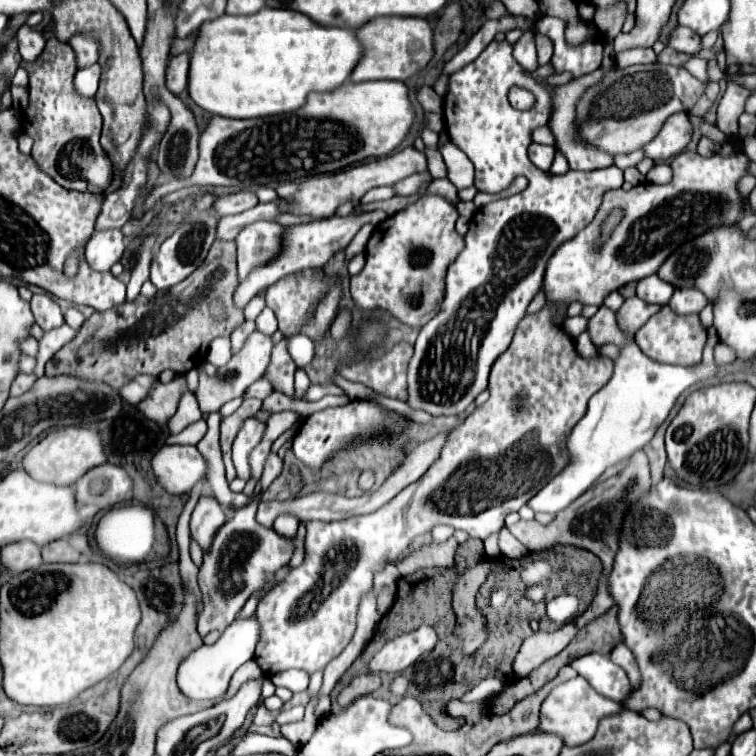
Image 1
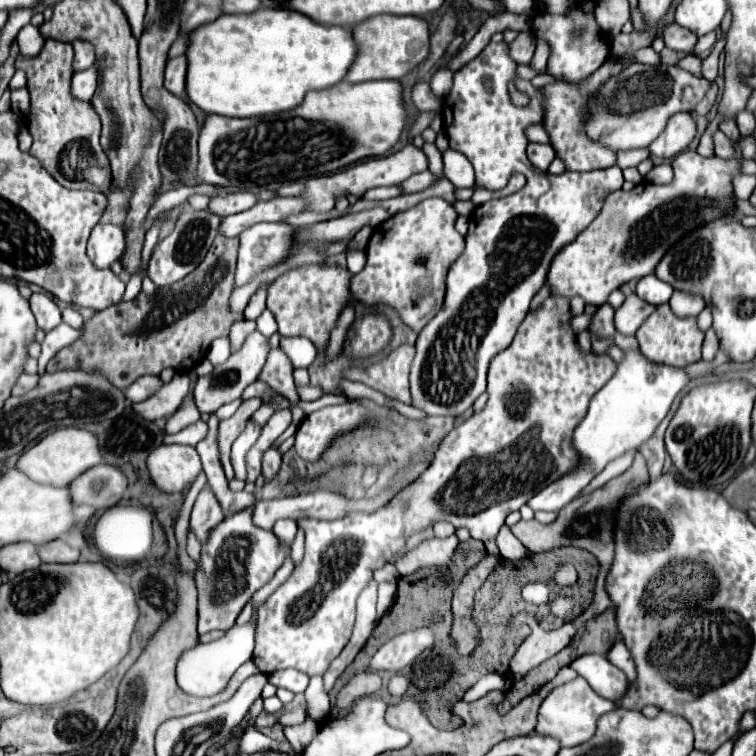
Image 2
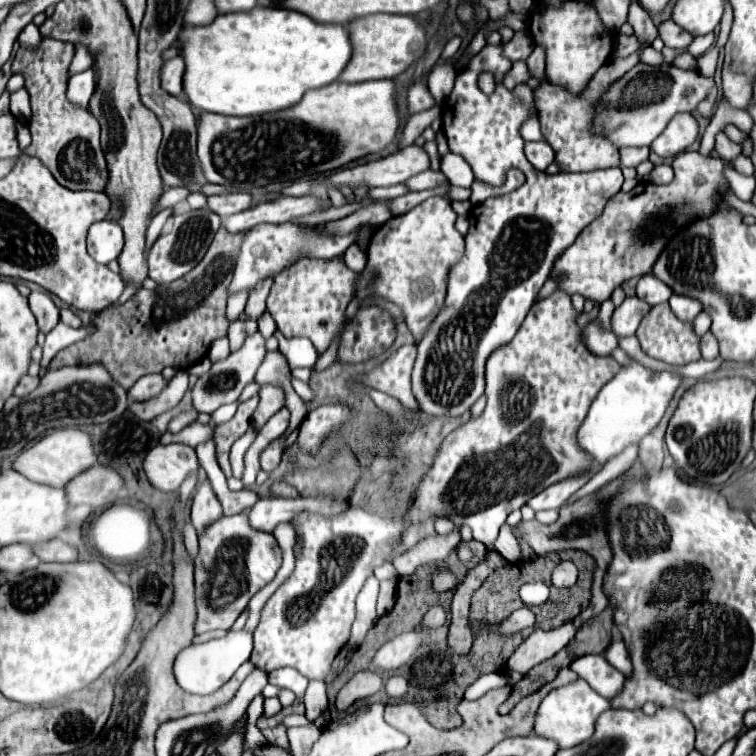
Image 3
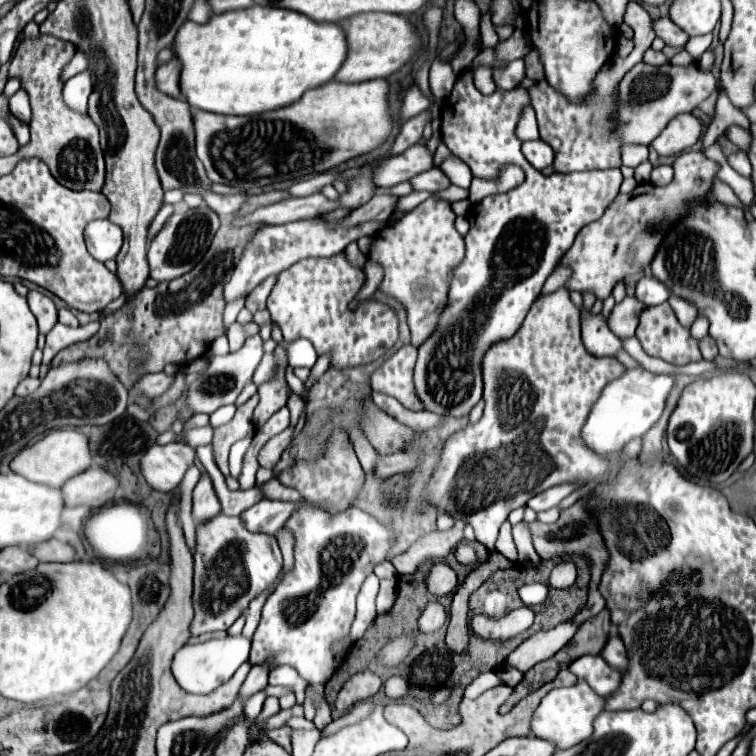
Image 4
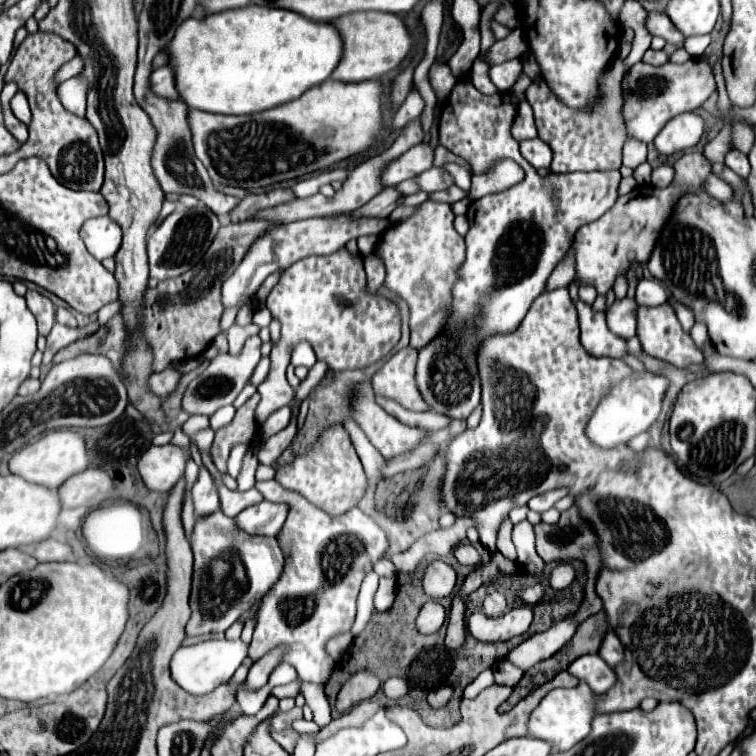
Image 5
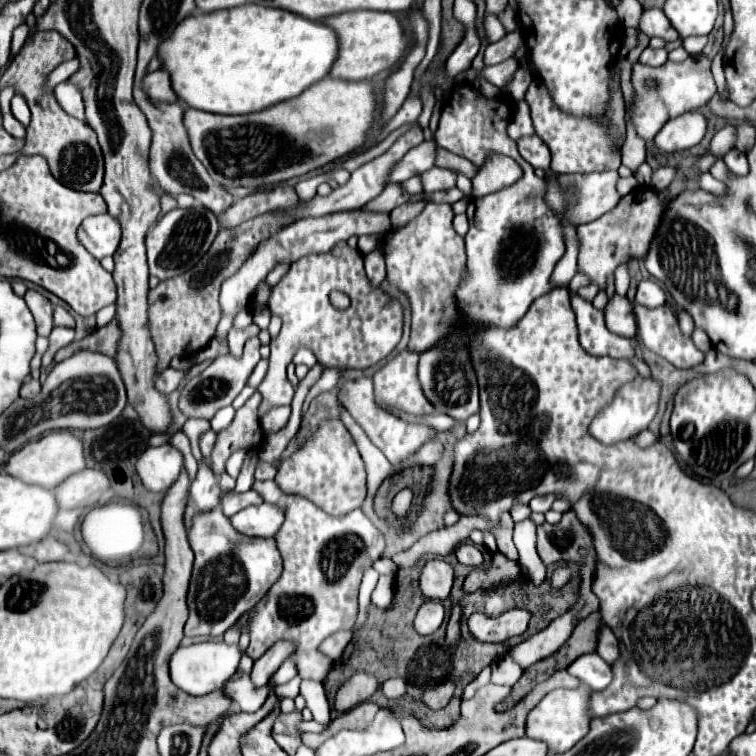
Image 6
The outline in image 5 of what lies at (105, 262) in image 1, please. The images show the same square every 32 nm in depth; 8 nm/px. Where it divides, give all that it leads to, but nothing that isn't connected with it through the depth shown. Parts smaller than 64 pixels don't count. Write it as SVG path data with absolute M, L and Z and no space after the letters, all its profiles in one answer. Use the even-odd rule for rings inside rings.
M98 216L86 220L86 224L80 230L80 238L84 240L88 252L96 260L104 260L104 258L112 258L118 252L122 232L120 226L110 216Z

